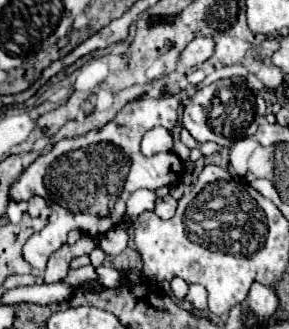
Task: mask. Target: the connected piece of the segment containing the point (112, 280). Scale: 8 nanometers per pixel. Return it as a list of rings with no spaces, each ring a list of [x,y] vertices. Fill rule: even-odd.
[[[100,265],[100,267],[96,267],[96,273],[98,273],[98,283],[100,283],[102,287],[114,289],[116,285],[120,285],[120,283],[118,283],[118,279],[120,279],[120,271],[116,271],[114,267]]]

